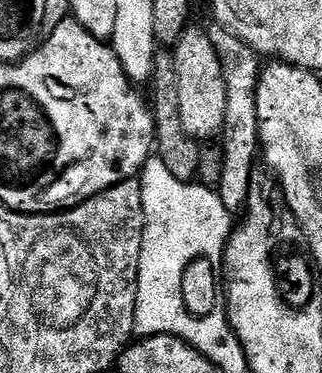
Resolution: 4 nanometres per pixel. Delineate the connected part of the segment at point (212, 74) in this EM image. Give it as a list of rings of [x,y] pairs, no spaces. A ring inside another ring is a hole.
[[[188,26],[181,38],[173,46],[175,81],[179,95],[179,117],[186,132],[200,142],[206,142],[210,136],[218,137],[225,122],[225,110],[229,106],[227,82],[219,51],[215,49],[212,33],[203,28]]]

